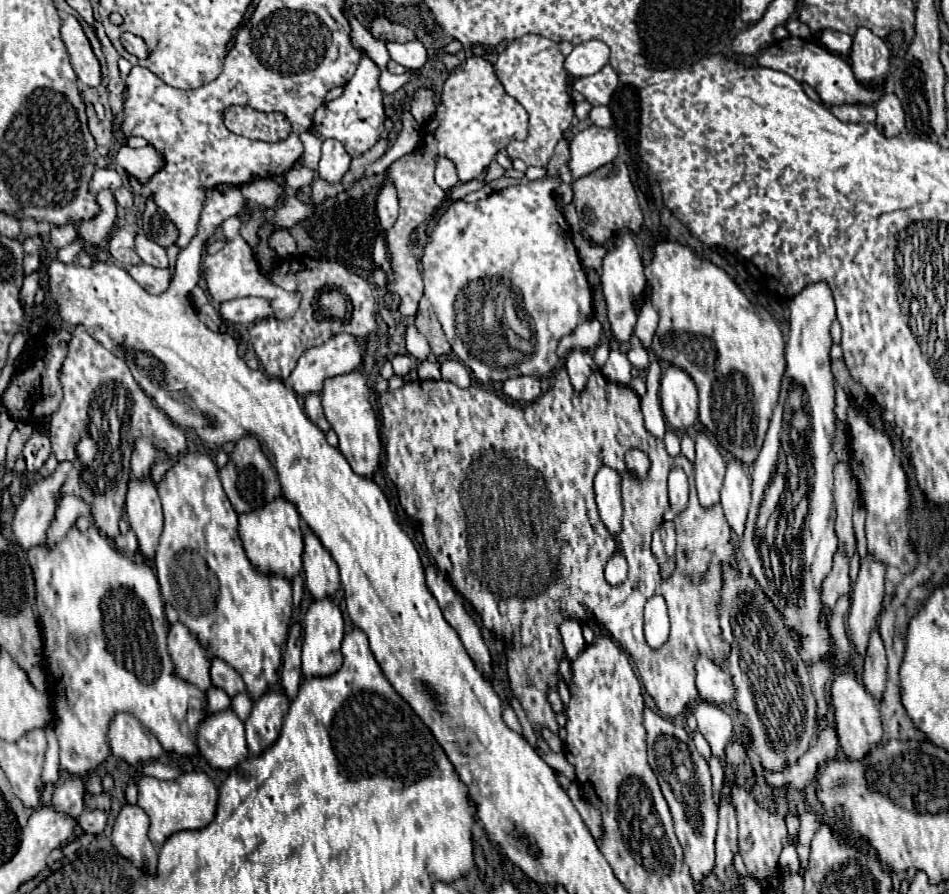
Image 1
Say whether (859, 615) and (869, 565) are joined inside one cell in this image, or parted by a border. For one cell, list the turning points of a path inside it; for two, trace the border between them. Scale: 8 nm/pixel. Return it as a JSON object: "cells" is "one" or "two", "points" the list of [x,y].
{"cells":"one","points":[[864,570]]}

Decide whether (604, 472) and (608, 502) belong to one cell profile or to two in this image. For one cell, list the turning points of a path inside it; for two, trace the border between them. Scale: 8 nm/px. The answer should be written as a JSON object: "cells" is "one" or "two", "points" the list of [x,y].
{"cells":"one","points":[[610,481]]}

